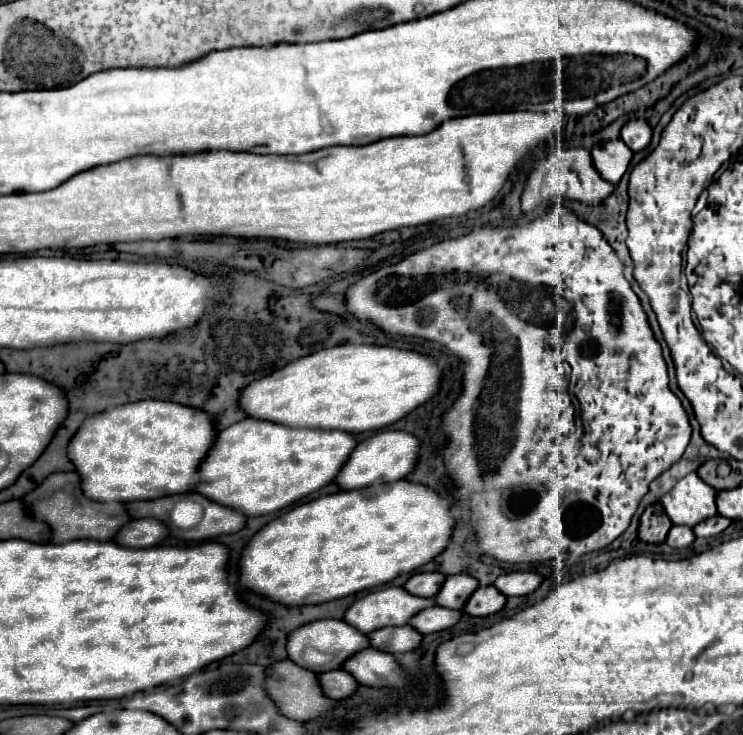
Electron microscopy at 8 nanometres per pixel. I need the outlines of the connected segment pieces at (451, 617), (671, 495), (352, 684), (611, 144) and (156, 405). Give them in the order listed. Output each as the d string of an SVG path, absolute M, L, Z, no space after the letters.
M430 606L430 608L414 614L412 620L408 622L408 626L412 626L420 634L432 634L432 632L440 632L440 630L454 626L458 620L460 620L458 610L448 610L442 606Z
M696 472L684 476L668 494L662 496L662 506L672 524L696 526L716 514L716 490L702 482Z
M330 670L324 674L318 674L318 684L320 684L324 696L328 696L332 700L350 696L358 686L356 680L352 676L348 676L344 670Z
M606 140L592 148L592 160L604 180L616 184L624 176L632 158L632 150L620 140Z
M140 400L106 408L104 412L88 416L80 430L68 442L68 458L76 466L82 480L82 492L90 500L98 502L132 502L162 498L164 494L182 494L192 490L192 478L196 478L196 466L204 458L204 450L212 446L216 430L212 420L202 410L180 406L164 400Z

